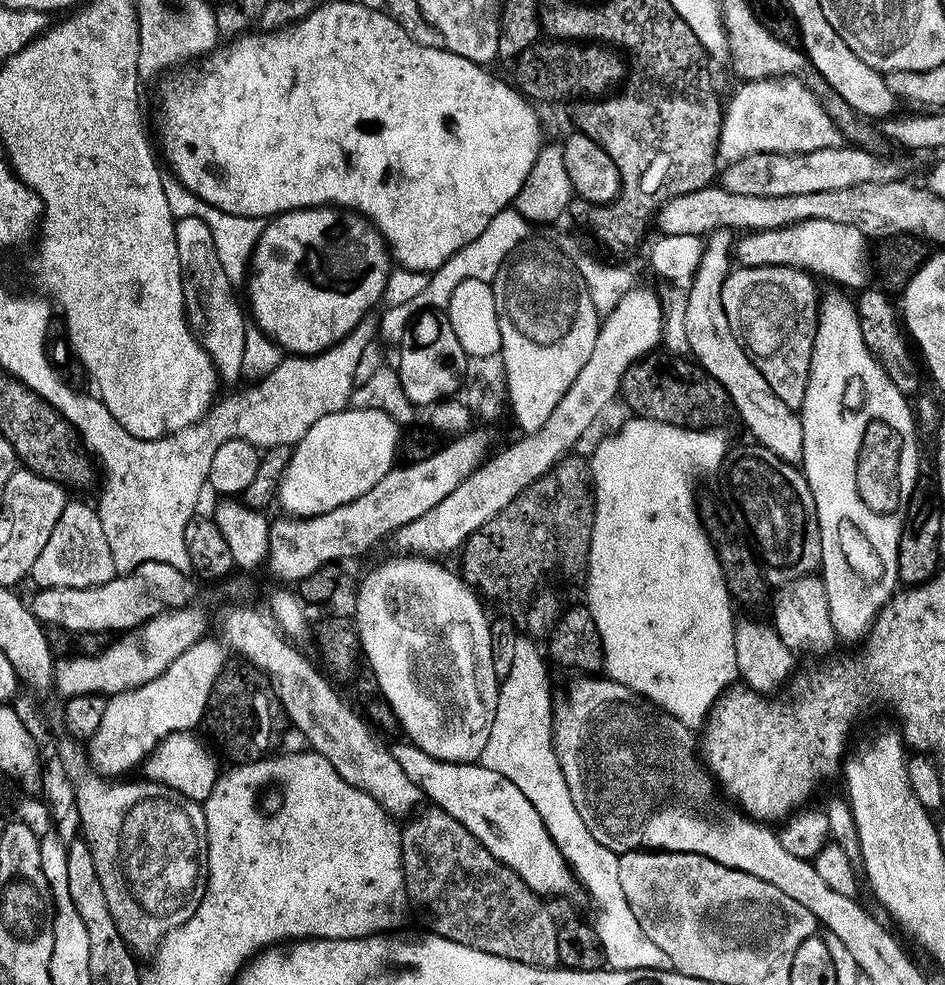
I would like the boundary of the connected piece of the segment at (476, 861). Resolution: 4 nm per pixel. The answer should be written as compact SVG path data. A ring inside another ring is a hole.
M426 808L408 820L405 824L409 824L403 825L400 834L404 895L411 911L413 908L417 918L428 927L425 929L433 936L450 938L450 942L462 942L462 946L470 946L498 958L510 958L535 968L557 967L560 964L558 920L552 917L541 895L532 890L510 866L494 858L462 823L441 808Z

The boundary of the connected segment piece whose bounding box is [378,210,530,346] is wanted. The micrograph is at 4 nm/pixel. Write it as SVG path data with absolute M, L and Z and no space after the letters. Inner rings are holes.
M505 210L492 217L492 221L486 226L486 230L482 230L482 234L478 234L478 238L474 238L474 242L462 246L462 250L454 253L441 268L437 268L435 272L427 277L428 285L413 300L404 300L401 304L386 309L384 313L379 313L379 339L385 345L387 345L386 343L392 344L392 346L399 345L400 339L408 332L417 313L421 310L447 309L451 295L454 294L455 287L460 282L466 279L495 281L496 271L498 271L498 276L505 261L517 251L515 248L519 246L520 240L527 238L528 230L530 230L530 224L524 220L522 214L513 210ZM500 263L502 263L501 268Z

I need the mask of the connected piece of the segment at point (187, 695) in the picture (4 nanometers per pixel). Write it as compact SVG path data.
M205 638L199 640L194 646L187 648L158 678L146 682L129 692L120 692L105 703L102 723L86 744L86 756L97 773L105 778L120 778L123 772L128 772L132 767L143 765L144 760L165 740L175 732L186 732L195 729L204 719L208 710L210 690L218 678L220 671L226 666L224 652L226 648L219 639Z

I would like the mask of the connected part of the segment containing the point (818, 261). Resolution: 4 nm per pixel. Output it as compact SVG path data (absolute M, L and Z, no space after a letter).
M804 220L789 227L749 231L741 236L744 237L735 241L734 256L735 259L740 259L737 261L745 268L764 265L799 268L817 277L825 275L850 288L856 288L855 290L869 287L871 280L868 279L872 274L874 276L870 240L852 225L824 220Z

